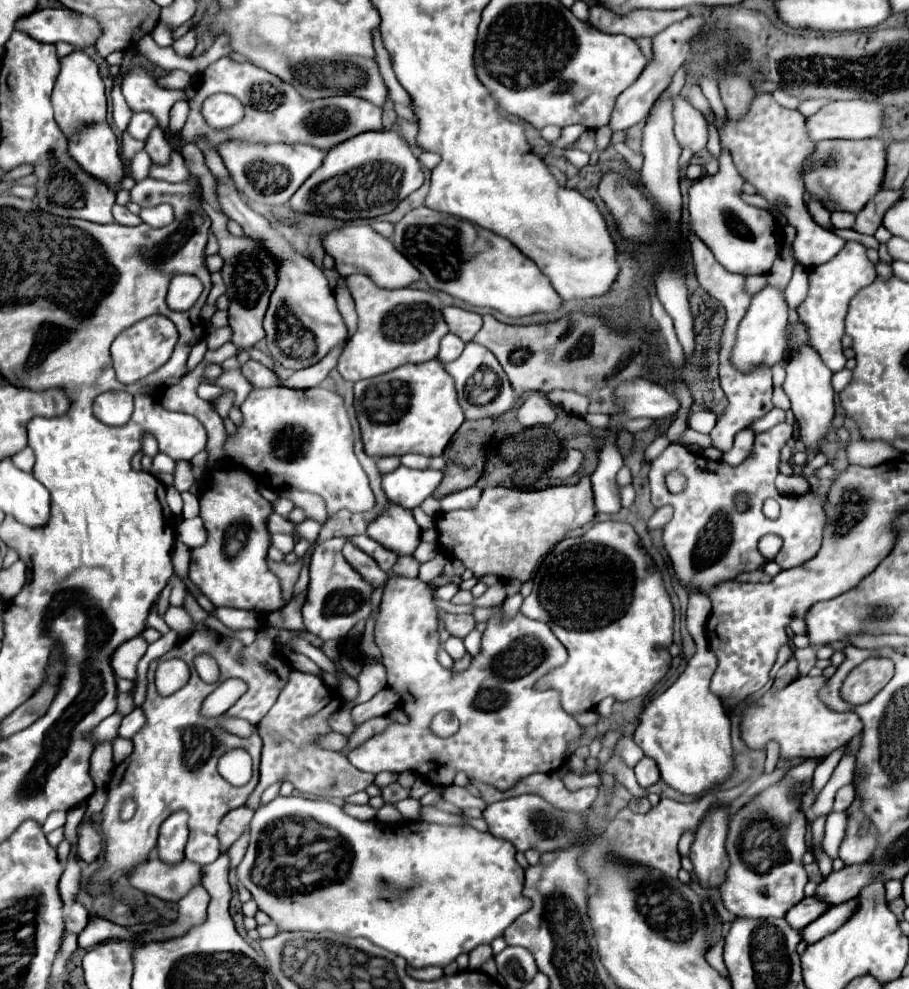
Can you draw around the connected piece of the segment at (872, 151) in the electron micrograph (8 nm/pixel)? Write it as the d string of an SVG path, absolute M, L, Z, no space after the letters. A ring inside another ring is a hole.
M876 137L876 139L860 139L860 141L844 141L844 139L820 141L816 143L816 151L806 165L806 189L808 193L816 193L830 211L840 209L840 211L858 213L882 189L884 175L886 175L886 143L882 139Z

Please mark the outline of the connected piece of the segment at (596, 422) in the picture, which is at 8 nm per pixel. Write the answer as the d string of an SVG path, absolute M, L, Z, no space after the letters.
M586 415L584 419L598 429L608 429L612 425L612 415Z

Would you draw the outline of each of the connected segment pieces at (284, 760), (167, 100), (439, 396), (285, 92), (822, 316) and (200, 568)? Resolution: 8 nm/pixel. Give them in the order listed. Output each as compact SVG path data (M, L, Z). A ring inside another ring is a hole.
M292 671L286 687L282 689L276 705L270 713L256 725L256 733L264 741L262 763L260 763L260 781L244 807L256 811L258 799L266 787L276 781L290 781L300 793L312 793L318 797L340 797L346 799L358 791L364 791L372 781L372 773L362 773L344 753L328 751L318 745L318 739L330 733L330 717L342 707L342 697L338 691L328 687L320 677L310 673Z
M132 69L126 73L122 83L122 93L134 113L148 111L152 113L160 127L168 127L168 111L176 101L185 100L185 94L178 95L174 90L162 89L156 85L156 79L146 69Z
M434 359L420 365L404 365L374 379L354 385L354 409L358 415L364 449L368 455L442 455L452 435L464 421L464 411L456 399L452 377Z
M222 57L216 63L212 63L202 75L206 77L202 77L200 81L196 99L190 101L188 121L180 131L180 137L184 139L184 143L194 143L196 137L206 135L212 141L212 145L218 145L228 139L244 139L252 143L280 143L280 141L296 143L298 141L298 143L310 143L318 149L328 151L330 147L354 135L360 135L364 131L382 131L382 109L368 103L366 99L360 99L354 95L342 95L342 97L324 97L324 99L310 101L310 99L304 99L290 83L284 83L280 77L248 61L238 63L228 57ZM212 93L220 93L220 95L212 95ZM242 105L246 107L246 113ZM200 107L204 117L200 117Z
M848 241L832 261L818 265L810 271L810 293L808 299L800 305L798 315L800 321L808 327L808 343L812 349L822 357L824 365L830 371L840 371L846 365L846 355L842 349L842 335L844 335L844 319L848 313L850 299L866 285L876 279L876 269L866 257L864 245L856 241Z
M216 469L210 473L210 487L206 487L206 491L202 491L200 495L200 517L204 519L208 539L202 547L192 549L190 579L214 605L250 609L260 615L280 611L286 605L280 591L280 579L266 565L266 555L270 547L266 519L270 513L272 513L270 501L266 501L258 493L256 481L248 473L242 473L240 469Z

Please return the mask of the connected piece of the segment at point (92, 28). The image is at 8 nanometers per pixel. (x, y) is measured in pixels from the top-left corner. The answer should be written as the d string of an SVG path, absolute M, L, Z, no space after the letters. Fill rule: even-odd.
M48 7L34 11L28 17L18 19L16 29L42 43L66 41L76 49L94 45L100 35L100 27L92 17L80 15L64 7L60 9Z

